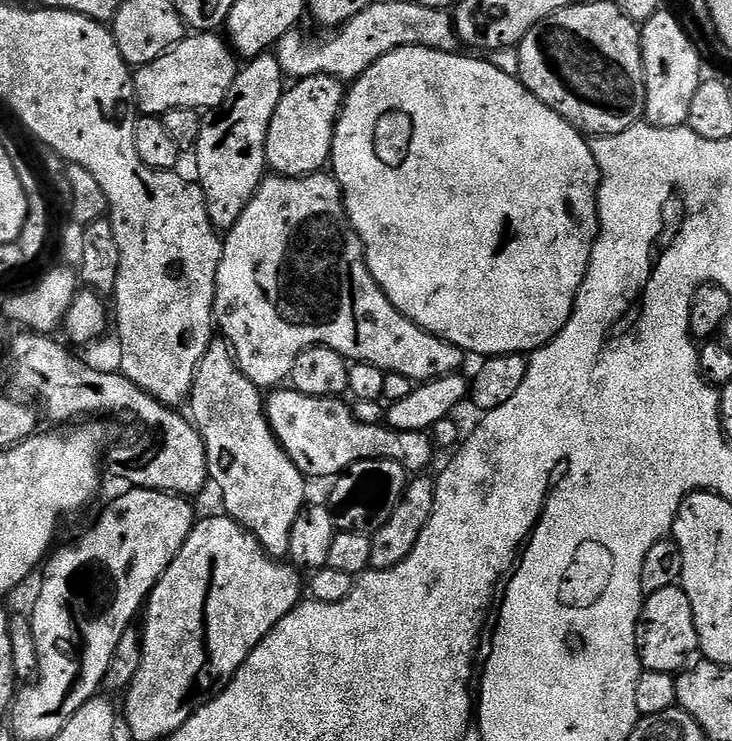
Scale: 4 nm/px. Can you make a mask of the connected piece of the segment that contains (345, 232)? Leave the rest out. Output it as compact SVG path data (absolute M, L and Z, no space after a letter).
M321 170L313 172L310 176L278 176L269 175L260 183L259 190L250 198L250 206L242 210L242 218L232 228L227 229L223 237L222 258L218 266L216 275L216 307L214 309L214 324L219 335L228 341L228 347L232 349L236 365L262 390L272 390L289 379L292 374L292 367L298 358L308 348L329 348L338 354L342 354L349 362L359 362L378 366L385 372L394 374L406 374L414 382L425 380L437 380L439 376L450 376L461 371L460 368L466 360L466 354L462 349L456 348L452 344L447 344L445 340L439 340L436 336L431 336L425 328L419 328L414 322L409 320L396 309L386 298L386 294L378 286L378 282L370 274L368 263L364 261L364 247L360 241L360 235L352 229L352 223L348 221L348 211L344 209L344 194L335 176L327 171Z

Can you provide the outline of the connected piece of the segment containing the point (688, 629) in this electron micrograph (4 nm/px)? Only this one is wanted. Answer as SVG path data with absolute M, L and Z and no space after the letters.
M677 586L658 590L646 597L644 608L640 612L640 621L636 624L636 649L640 655L641 669L679 673L693 659L691 656L697 655L699 647L694 610L683 588Z

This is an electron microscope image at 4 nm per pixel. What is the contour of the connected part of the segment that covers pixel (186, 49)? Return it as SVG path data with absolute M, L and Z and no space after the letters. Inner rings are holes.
M215 31L185 35L184 39L179 40L169 52L164 52L158 58L154 58L154 62L139 65L135 69L137 109L145 116L159 116L161 118L170 110L178 110L179 108L215 110L226 98L230 86L234 86L237 71L238 57L223 35L217 34Z

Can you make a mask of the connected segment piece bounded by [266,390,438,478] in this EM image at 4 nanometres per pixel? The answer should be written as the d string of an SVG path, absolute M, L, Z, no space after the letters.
M276 390L267 397L268 424L286 454L305 477L329 476L335 478L363 460L398 462L409 474L424 474L432 464L432 455L438 452L428 432L394 430L387 423L367 424L354 418L351 407L343 399L327 396L314 398L295 390Z

